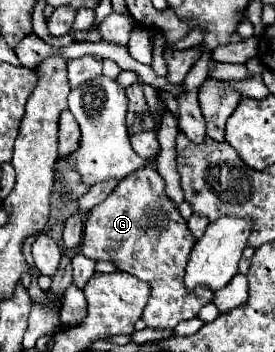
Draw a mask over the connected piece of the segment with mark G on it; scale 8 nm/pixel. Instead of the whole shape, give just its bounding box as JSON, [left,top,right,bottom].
[81,164,213,328]

